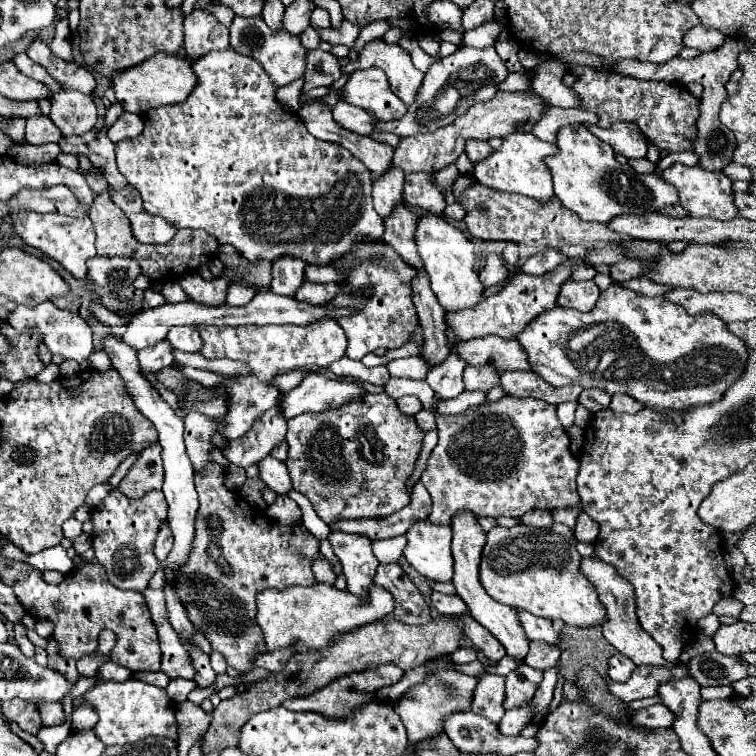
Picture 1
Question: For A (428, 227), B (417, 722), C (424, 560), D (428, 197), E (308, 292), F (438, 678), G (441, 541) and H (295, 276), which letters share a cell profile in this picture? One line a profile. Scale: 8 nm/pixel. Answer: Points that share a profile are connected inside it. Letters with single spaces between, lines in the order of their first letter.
A
B F
C G
D
E
H

